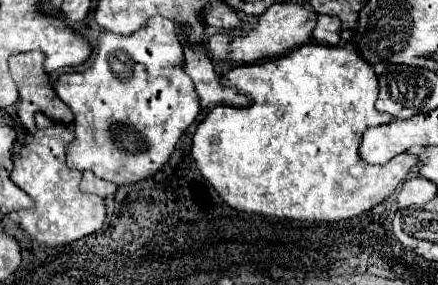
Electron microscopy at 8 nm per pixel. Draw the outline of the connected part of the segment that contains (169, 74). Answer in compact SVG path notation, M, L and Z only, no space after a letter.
M153 16L145 28L131 36L103 32L93 66L83 72L63 74L55 86L57 96L71 108L75 120L75 140L67 146L67 166L79 172L93 172L117 186L141 182L153 176L171 158L181 134L199 114L199 96L191 78L183 72L183 48L175 34L175 24Z

